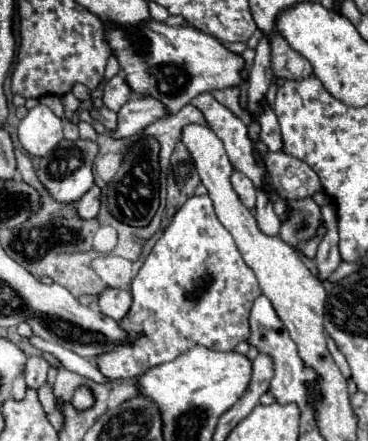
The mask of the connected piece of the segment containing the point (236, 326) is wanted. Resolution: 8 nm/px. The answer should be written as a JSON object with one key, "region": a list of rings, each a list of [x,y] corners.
{"region":[[[195,195],[187,199],[187,203],[175,213],[171,225],[163,231],[149,257],[143,261],[137,277],[133,279],[131,295],[133,305],[129,313],[119,321],[119,327],[127,331],[123,345],[115,345],[111,353],[101,353],[95,359],[97,369],[111,381],[133,379],[155,365],[173,361],[177,355],[189,351],[195,345],[203,345],[213,351],[233,351],[237,343],[249,339],[249,309],[261,295],[261,289],[255,273],[241,259],[231,233],[219,223],[217,215],[213,213],[209,195]]]}

